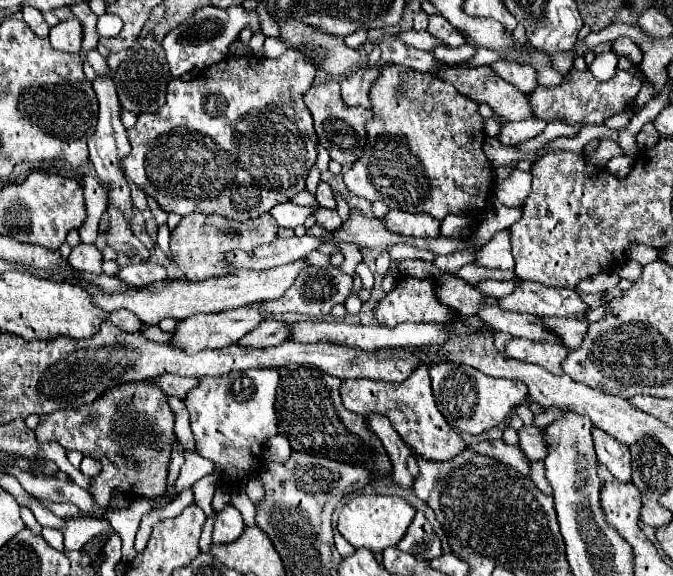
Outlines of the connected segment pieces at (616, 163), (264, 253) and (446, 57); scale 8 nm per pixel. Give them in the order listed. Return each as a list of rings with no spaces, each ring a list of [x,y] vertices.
[[[617,156],[617,158],[611,158],[611,162],[607,164],[607,172],[615,174],[617,178],[623,178],[631,172],[631,166],[633,166],[633,160],[629,156]]]
[[[305,234],[303,238],[297,238],[297,236],[287,238],[287,240],[277,238],[271,246],[259,246],[259,250],[255,250],[253,258],[243,254],[241,250],[231,252],[227,258],[229,258],[231,266],[237,270],[241,270],[241,268],[263,270],[263,268],[273,268],[273,266],[281,266],[281,264],[291,264],[299,258],[305,258],[307,254],[317,250],[321,244],[325,244],[325,240],[309,236],[309,234]]]
[[[463,44],[459,48],[445,48],[445,46],[437,46],[433,50],[435,58],[447,64],[461,64],[467,62],[467,58],[471,58],[471,54],[475,54],[475,48],[471,44]]]

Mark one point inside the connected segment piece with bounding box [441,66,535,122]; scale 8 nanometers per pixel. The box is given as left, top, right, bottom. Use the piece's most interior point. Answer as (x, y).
(481, 84)

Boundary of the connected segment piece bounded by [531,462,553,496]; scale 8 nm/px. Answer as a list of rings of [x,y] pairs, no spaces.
[[[533,462],[531,464],[531,480],[535,486],[539,486],[539,490],[543,490],[543,494],[551,496],[551,484],[545,480],[545,470],[543,470],[543,462]]]

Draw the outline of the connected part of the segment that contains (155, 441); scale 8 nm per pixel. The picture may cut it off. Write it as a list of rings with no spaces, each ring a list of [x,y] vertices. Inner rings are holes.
[[[145,382],[135,384],[123,384],[115,390],[109,390],[109,394],[103,394],[103,398],[97,398],[95,404],[81,406],[79,410],[59,410],[41,420],[35,434],[39,436],[39,442],[45,440],[57,440],[67,450],[79,450],[83,454],[89,454],[103,464],[103,472],[93,478],[93,498],[99,506],[99,512],[83,512],[83,516],[101,516],[101,510],[107,506],[111,492],[121,490],[135,496],[161,496],[167,488],[167,462],[171,460],[171,440],[173,440],[173,412],[167,406],[167,396],[161,390],[155,390],[155,386],[147,386]],[[131,460],[141,460],[143,470],[131,470]]]

